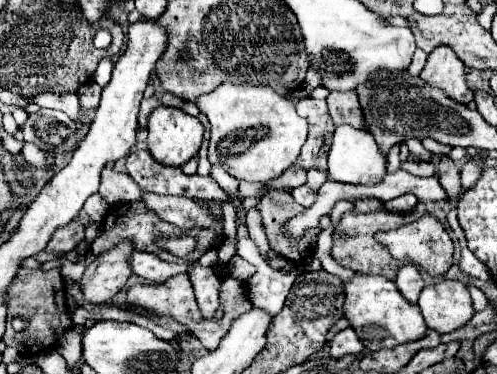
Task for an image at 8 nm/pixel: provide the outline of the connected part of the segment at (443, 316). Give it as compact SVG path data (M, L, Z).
M439 280L425 286L417 304L427 326L441 334L467 324L475 312L467 286L459 280Z

